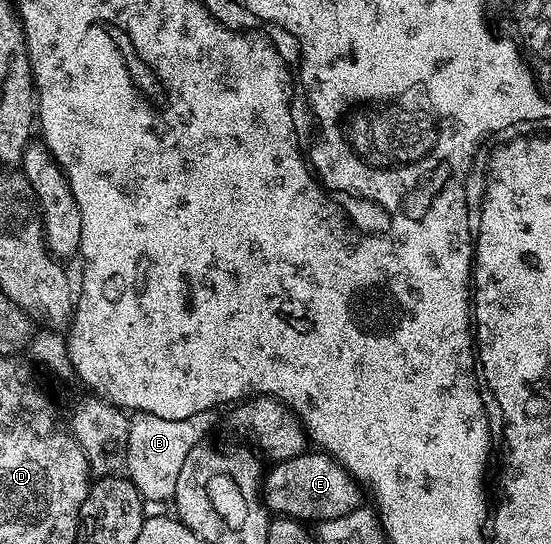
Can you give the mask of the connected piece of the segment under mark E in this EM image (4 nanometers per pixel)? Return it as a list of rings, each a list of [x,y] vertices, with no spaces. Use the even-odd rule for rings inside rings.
[[[309,449],[306,450],[304,455],[282,459],[274,462],[272,466],[273,468],[270,471],[268,468],[267,474],[263,479],[263,498],[266,508],[274,516],[302,521],[314,519],[314,524],[320,525],[331,521],[335,517],[347,517],[347,513],[359,509],[363,505],[363,499],[361,499],[362,484],[358,483],[349,474],[349,470],[342,463],[338,463],[336,459],[322,453],[320,450]]]

